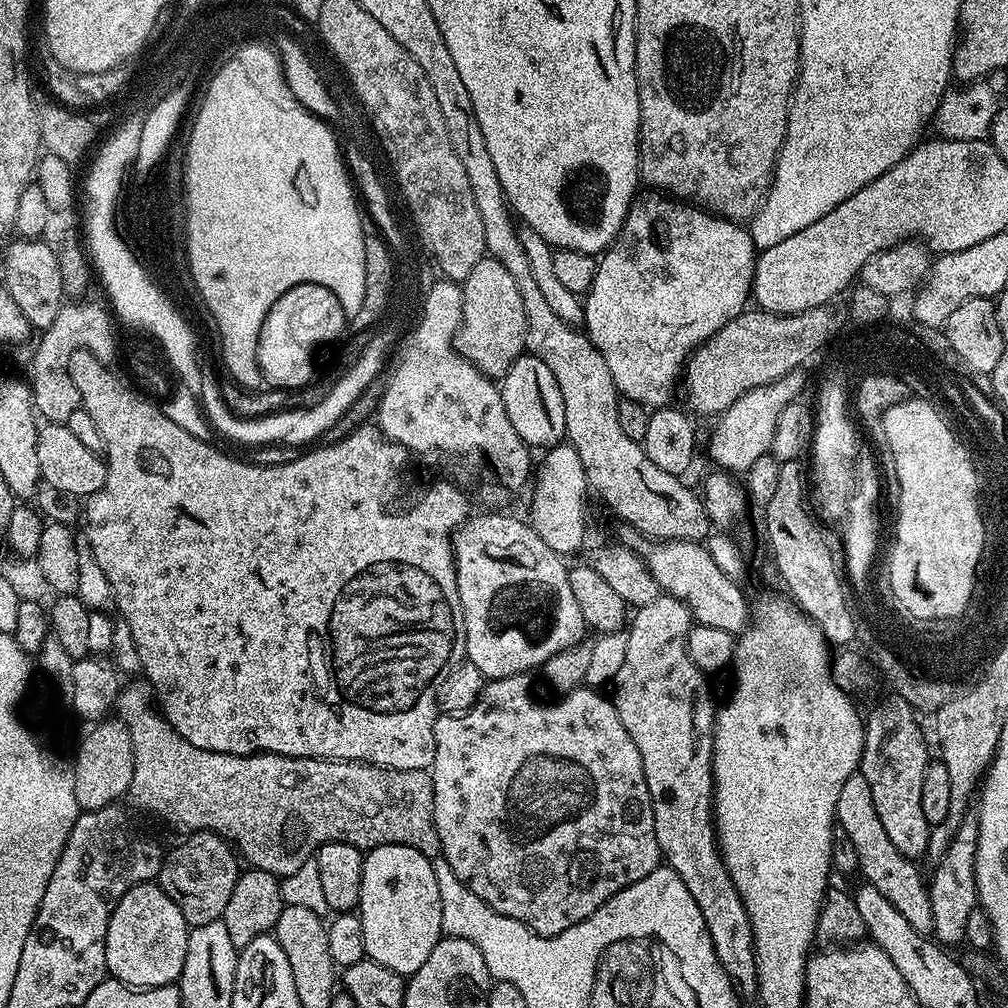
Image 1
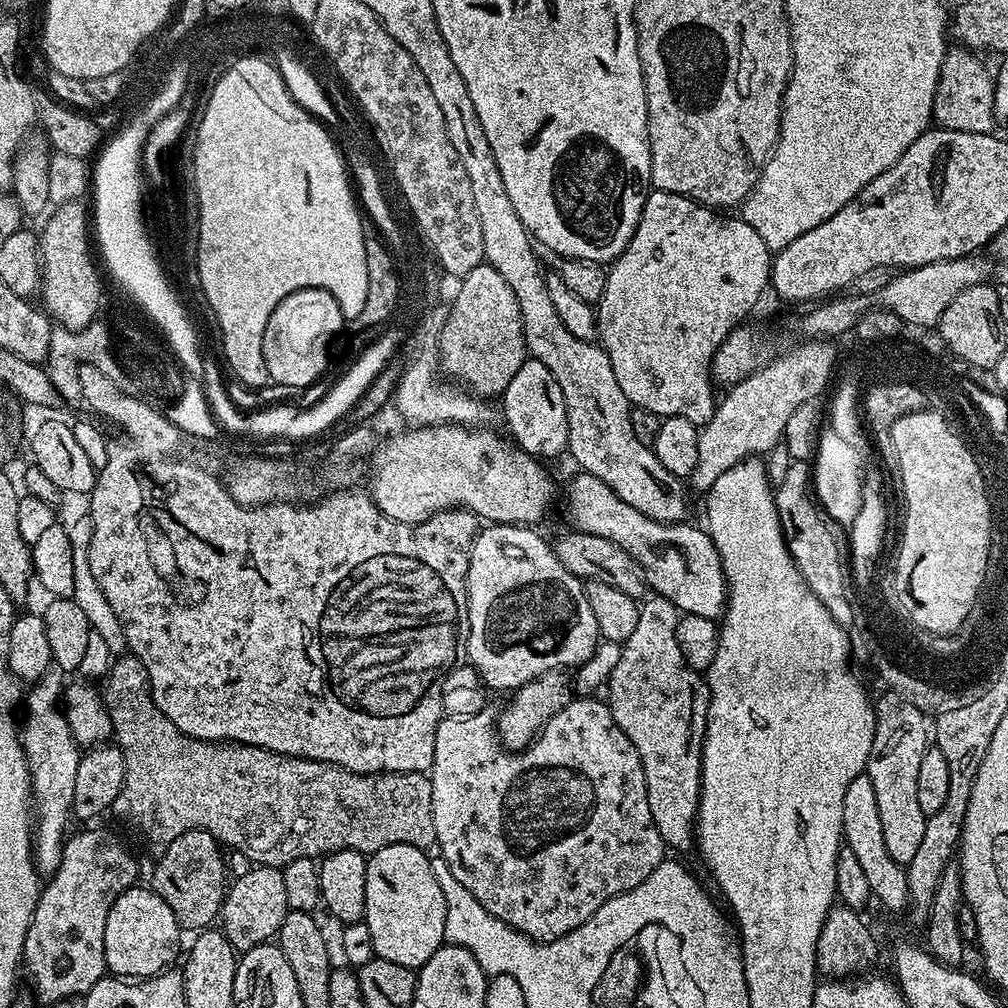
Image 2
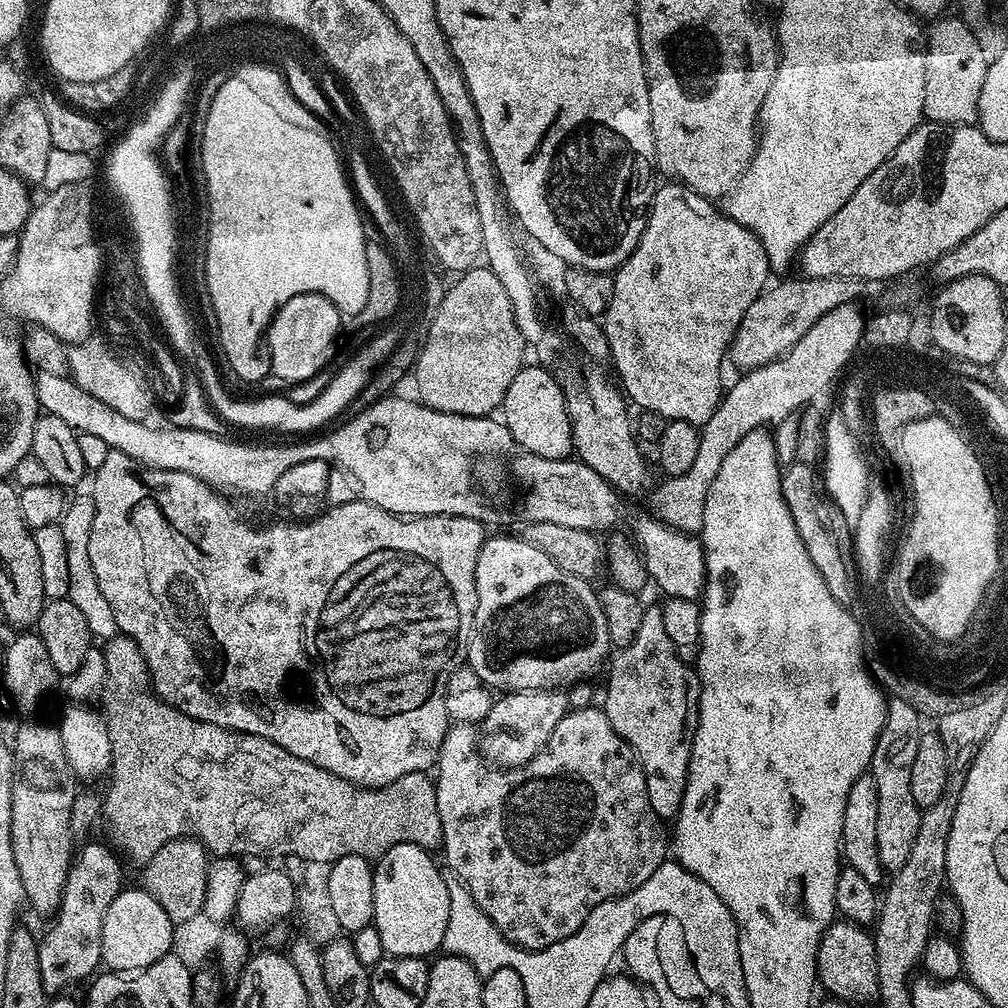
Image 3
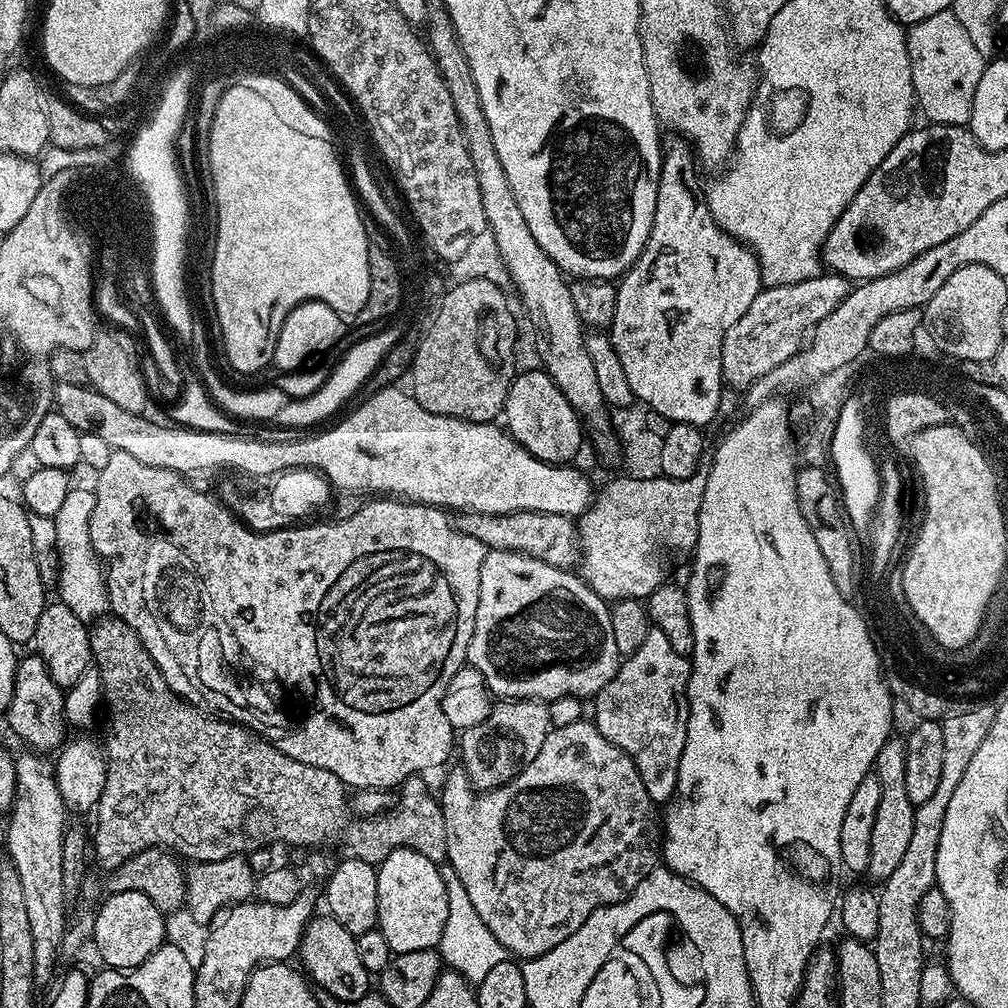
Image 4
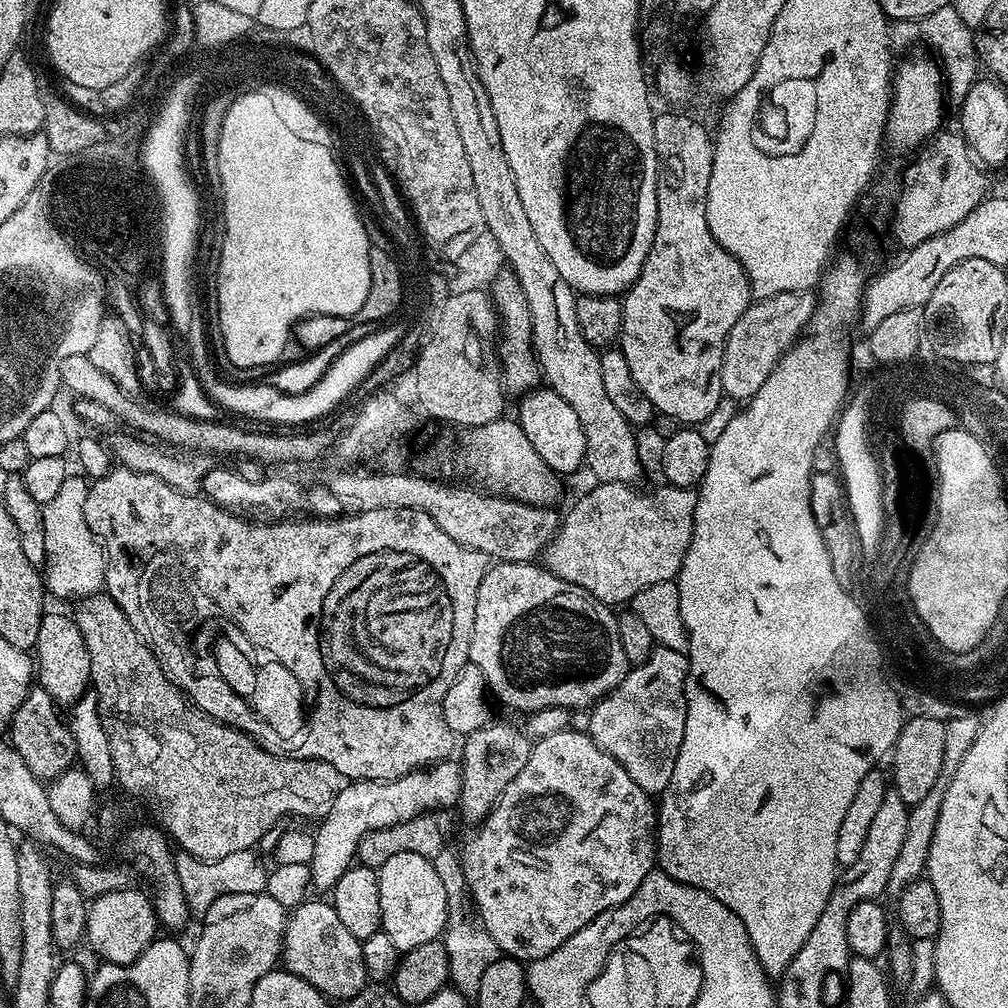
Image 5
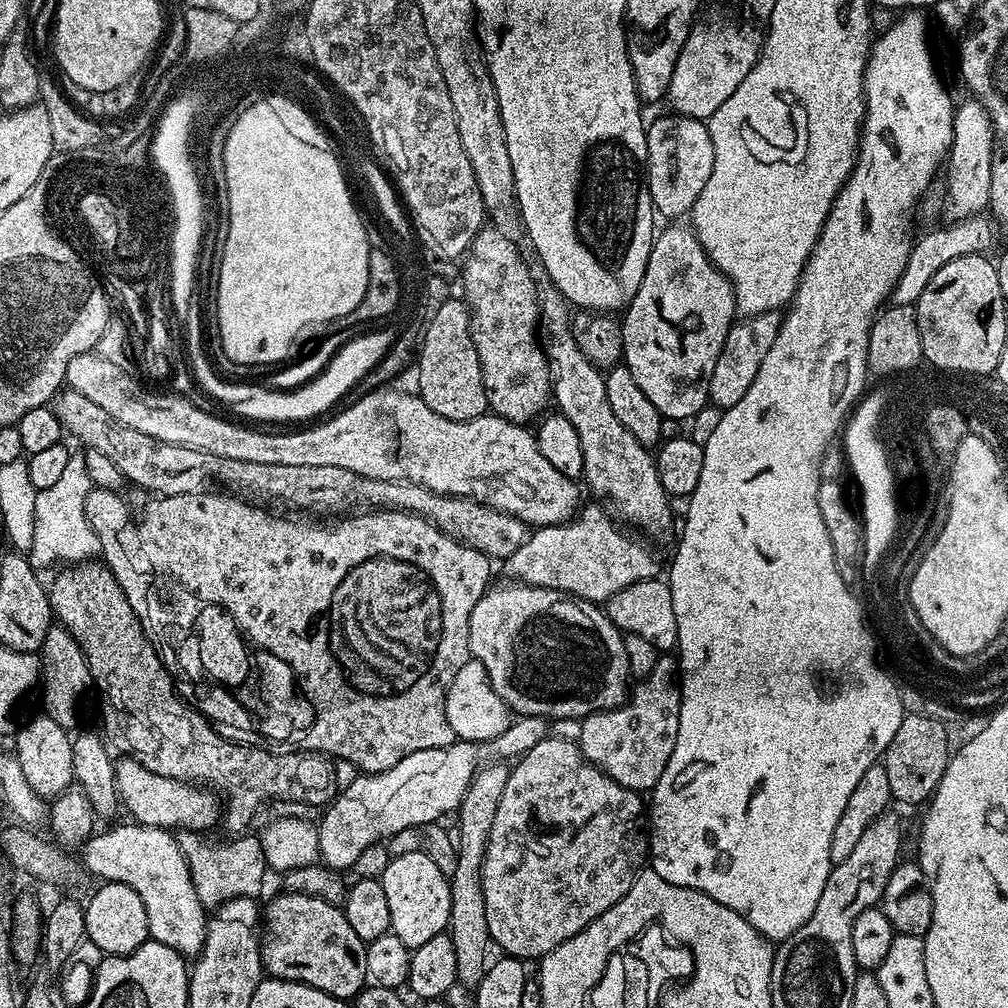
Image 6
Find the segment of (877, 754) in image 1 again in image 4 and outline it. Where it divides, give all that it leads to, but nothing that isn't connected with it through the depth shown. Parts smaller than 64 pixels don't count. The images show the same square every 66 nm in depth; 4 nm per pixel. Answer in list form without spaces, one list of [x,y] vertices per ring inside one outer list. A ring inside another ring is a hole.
[[[903,735],[889,736],[876,759],[874,774],[878,778],[878,786],[882,786],[882,798],[878,802],[878,818],[874,818],[874,831],[870,833],[872,857],[868,863],[867,875],[873,876],[876,882],[883,882],[901,864],[914,831],[916,805],[906,795],[906,740]]]

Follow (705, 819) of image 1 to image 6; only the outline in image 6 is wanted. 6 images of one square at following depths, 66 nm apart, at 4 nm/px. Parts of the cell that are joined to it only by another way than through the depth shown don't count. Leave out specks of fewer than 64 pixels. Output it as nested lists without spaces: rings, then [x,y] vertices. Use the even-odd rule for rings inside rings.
[[[671,655],[659,657],[654,670],[631,689],[630,695],[617,708],[592,712],[581,719],[580,752],[589,762],[622,786],[644,794],[662,778],[674,742],[678,742],[680,690],[677,680],[678,664]]]

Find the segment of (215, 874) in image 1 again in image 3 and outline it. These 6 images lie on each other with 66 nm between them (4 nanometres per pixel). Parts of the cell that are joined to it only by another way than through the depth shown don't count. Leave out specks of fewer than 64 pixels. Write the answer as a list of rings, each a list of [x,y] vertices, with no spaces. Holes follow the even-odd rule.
[[[181,838],[166,842],[162,850],[154,854],[148,863],[143,865],[144,881],[142,887],[149,892],[166,910],[173,925],[186,922],[202,913],[203,899],[206,898],[207,874],[210,865],[210,853],[199,840],[195,838]]]

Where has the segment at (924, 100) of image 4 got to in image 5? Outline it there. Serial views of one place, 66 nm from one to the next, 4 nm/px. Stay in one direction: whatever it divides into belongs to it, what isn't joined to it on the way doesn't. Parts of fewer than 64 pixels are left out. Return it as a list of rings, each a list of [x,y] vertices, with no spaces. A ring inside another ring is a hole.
[[[952,4],[941,8],[941,10],[934,11],[919,22],[896,20],[891,21],[888,27],[888,37],[891,40],[893,49],[900,50],[900,48],[908,48],[921,36],[926,43],[930,44],[936,50],[942,60],[940,66],[947,93],[956,102],[964,100],[966,94],[969,93],[970,86],[978,78],[977,70],[980,70],[976,38],[972,34],[974,34],[973,29],[966,25]]]

